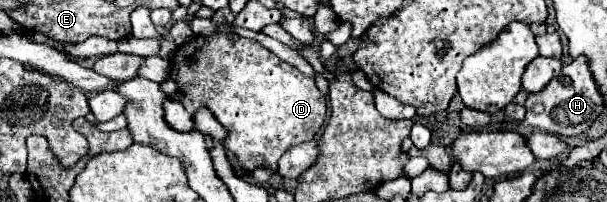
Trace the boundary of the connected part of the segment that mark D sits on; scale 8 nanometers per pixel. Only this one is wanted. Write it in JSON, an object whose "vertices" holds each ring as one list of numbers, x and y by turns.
{"vertices":[[215,30,209,38,195,38,177,48,181,56,187,56,185,62,173,62,169,76,161,82,161,90,169,100,181,102,183,108,193,116,199,108,209,108,211,114,219,120,219,124,227,130,227,138,223,140,225,150,233,152,239,166,245,170,267,168,277,172,279,158,293,146,307,140,313,140,325,120,325,96,317,90,315,82,301,72,297,72,291,64,279,60,273,52,269,52,261,42,241,38,233,32]]}

